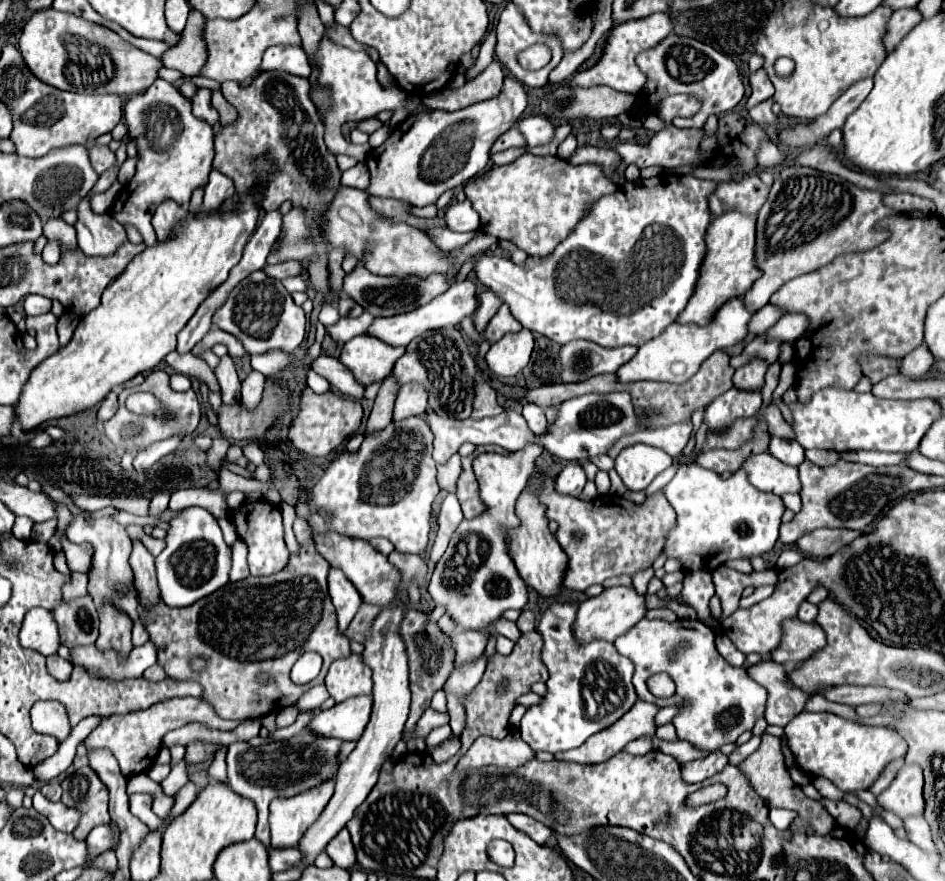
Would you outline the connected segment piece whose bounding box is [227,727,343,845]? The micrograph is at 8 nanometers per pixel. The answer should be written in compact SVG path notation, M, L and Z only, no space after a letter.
M305 727L299 735L289 741L273 741L263 743L259 747L251 747L247 743L231 743L227 751L227 775L229 785L241 797L255 801L259 811L259 823L255 837L269 845L269 803L277 797L293 797L303 791L309 791L325 781L335 779L339 761L339 749L343 741L335 737L323 737Z

